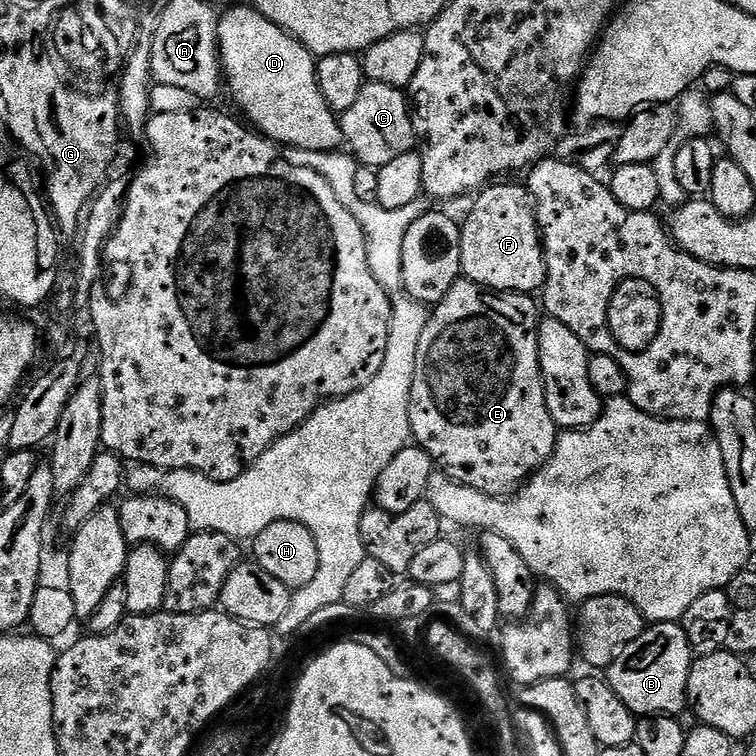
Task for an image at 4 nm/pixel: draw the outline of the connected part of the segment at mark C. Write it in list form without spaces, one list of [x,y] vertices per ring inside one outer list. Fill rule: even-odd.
[[[365,83],[354,106],[339,117],[340,135],[347,151],[365,168],[379,170],[414,148],[414,112],[401,89],[385,84]]]

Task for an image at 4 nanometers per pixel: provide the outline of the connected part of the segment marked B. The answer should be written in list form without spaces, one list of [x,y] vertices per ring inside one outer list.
[[[656,622],[645,627],[644,633],[634,642],[630,642],[622,651],[616,655],[616,661],[606,669],[606,679],[608,685],[626,702],[626,706],[637,717],[646,716],[675,716],[685,711],[688,704],[688,679],[694,653],[683,627],[676,622]]]

